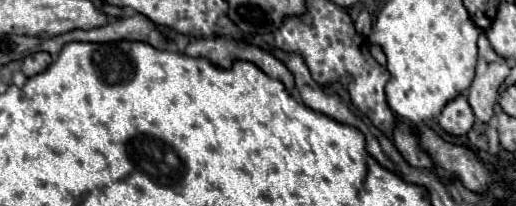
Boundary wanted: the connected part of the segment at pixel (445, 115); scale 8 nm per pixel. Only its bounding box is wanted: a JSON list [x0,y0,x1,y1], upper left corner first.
[439,96,475,136]

